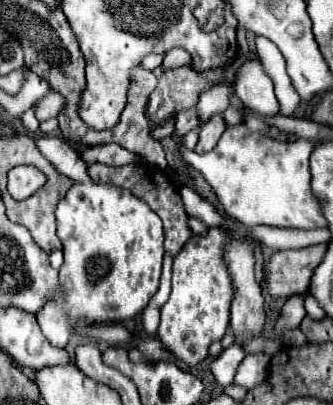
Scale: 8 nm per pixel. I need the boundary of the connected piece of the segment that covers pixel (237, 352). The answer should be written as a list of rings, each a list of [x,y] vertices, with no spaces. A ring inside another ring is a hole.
[[[237,343],[223,349],[223,353],[211,363],[211,372],[219,385],[225,387],[225,385],[229,385],[233,381],[233,373],[237,371],[243,357],[245,357],[245,351]]]

